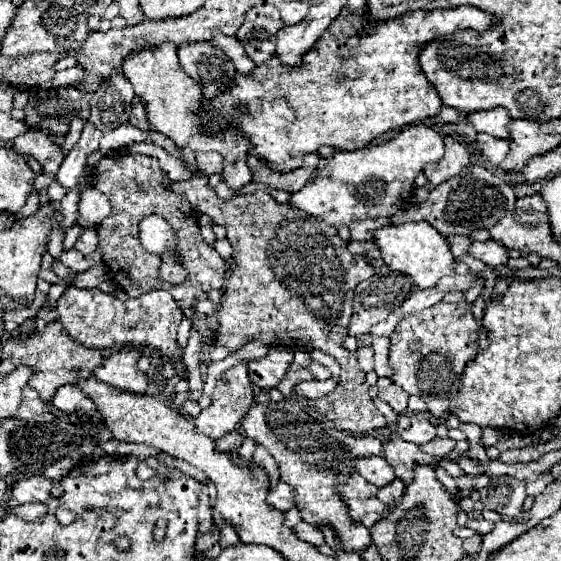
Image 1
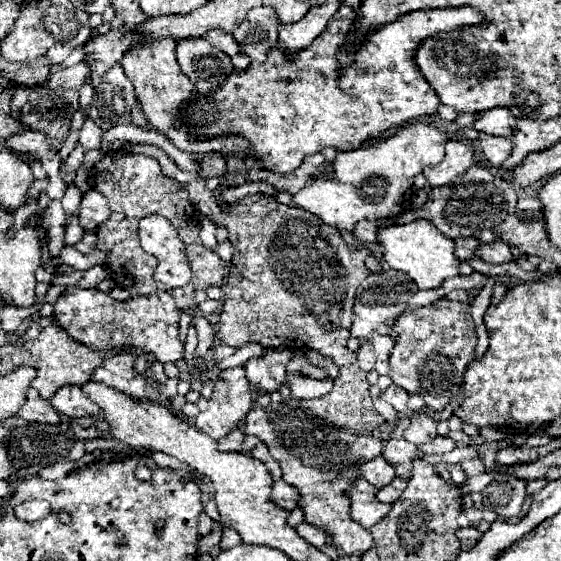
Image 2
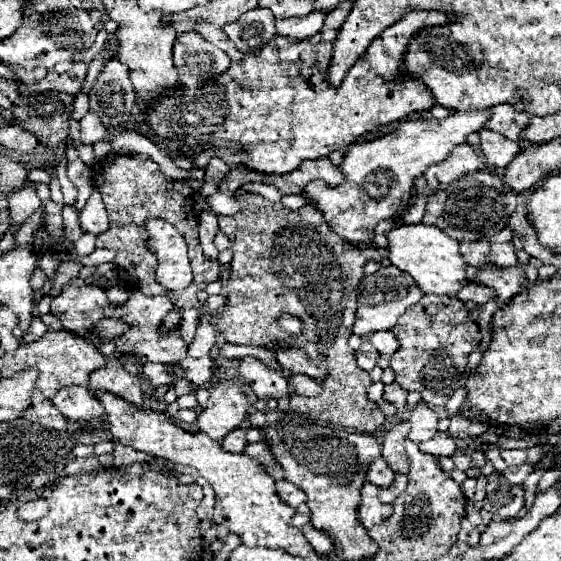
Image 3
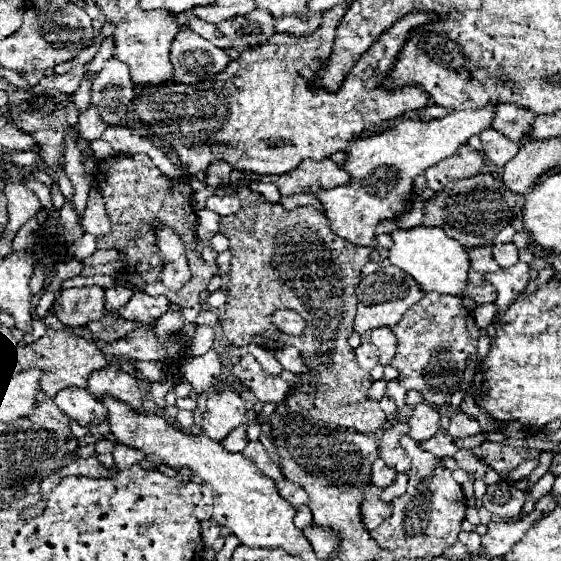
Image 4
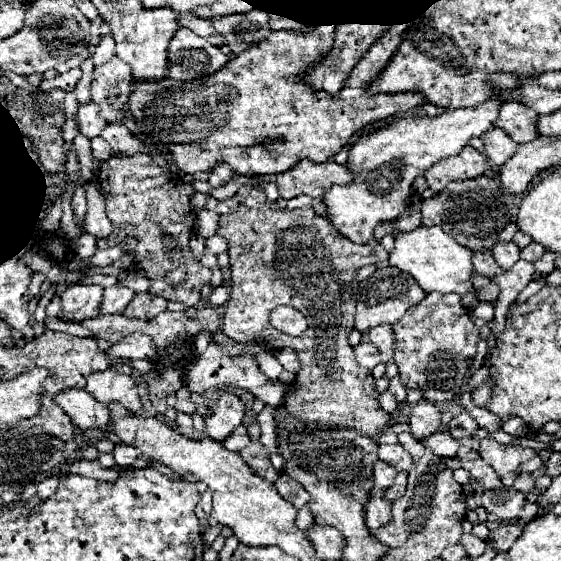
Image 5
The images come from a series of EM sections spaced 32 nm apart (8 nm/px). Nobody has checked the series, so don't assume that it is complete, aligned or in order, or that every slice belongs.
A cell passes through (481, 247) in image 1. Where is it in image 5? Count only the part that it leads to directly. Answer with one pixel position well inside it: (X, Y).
(507, 255)

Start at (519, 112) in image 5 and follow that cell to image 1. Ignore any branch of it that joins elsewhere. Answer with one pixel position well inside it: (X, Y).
(495, 122)

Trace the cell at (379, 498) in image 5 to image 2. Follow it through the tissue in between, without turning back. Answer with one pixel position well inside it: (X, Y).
(366, 510)

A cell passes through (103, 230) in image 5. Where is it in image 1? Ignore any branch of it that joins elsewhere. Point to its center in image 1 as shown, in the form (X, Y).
(94, 207)

